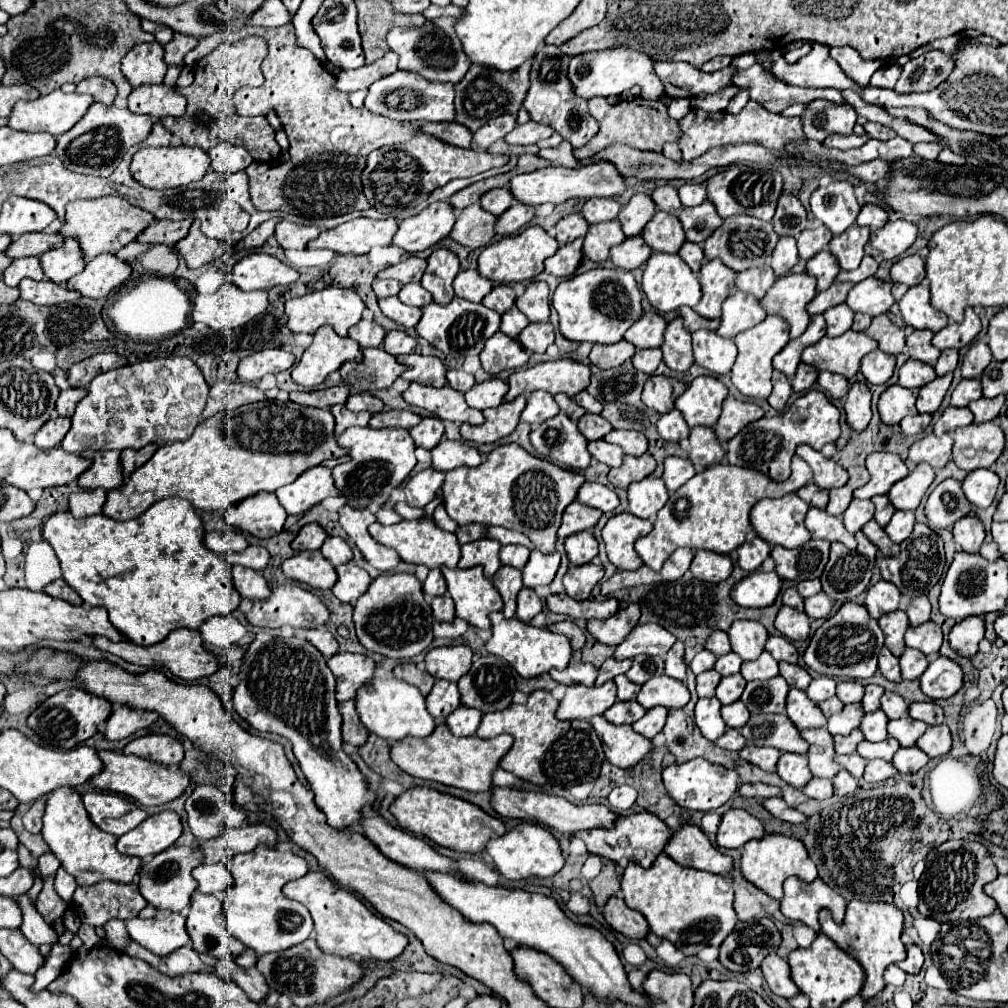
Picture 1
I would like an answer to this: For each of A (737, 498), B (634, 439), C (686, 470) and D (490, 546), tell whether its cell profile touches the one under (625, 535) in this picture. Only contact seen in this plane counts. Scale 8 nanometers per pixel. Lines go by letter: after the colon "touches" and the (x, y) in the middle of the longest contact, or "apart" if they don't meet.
A: touches (638, 538)
B: apart
C: apart
D: apart

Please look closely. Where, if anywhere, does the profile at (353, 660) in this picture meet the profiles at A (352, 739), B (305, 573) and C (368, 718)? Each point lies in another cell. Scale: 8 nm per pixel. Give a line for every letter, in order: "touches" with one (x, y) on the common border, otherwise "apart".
A: touches (345, 700)
B: apart
C: touches (361, 686)

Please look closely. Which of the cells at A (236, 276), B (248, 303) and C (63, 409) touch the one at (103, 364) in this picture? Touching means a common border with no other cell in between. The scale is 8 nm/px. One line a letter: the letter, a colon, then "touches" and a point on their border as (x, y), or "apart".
A: apart
B: apart
C: touches (78, 387)

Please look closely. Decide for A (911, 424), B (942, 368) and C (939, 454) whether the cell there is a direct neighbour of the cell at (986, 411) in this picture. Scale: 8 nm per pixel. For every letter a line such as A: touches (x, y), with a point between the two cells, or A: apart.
A: apart
B: apart
C: apart

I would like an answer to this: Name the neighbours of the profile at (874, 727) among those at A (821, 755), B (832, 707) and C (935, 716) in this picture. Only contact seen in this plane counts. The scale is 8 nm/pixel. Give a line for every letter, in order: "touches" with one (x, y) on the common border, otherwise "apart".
A: apart
B: apart
C: apart

